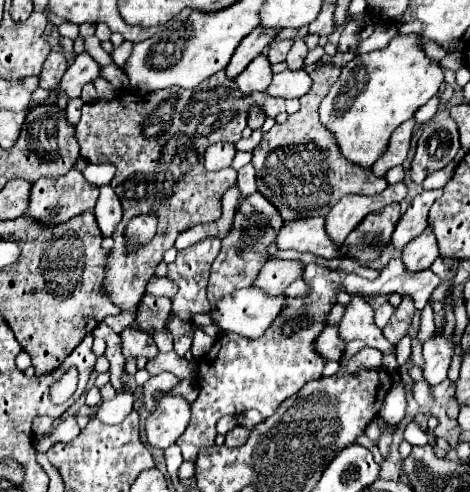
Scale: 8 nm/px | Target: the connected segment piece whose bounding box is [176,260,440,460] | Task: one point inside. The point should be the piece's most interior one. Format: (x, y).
(238, 374)

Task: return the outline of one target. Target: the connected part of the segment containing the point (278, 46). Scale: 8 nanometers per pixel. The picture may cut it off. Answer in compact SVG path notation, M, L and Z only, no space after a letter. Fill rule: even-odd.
M294 40L272 42L270 54L268 54L268 60L270 60L270 64L276 64L276 62L284 62L284 60L286 60L286 54L288 54L288 50L292 48L292 42L294 42Z

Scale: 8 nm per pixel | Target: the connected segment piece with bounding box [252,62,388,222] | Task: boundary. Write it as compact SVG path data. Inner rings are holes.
M332 62L316 68L312 78L312 88L300 98L302 108L288 116L284 124L274 124L270 132L266 132L260 144L252 152L252 166L256 170L258 192L268 198L280 212L284 222L312 218L312 216L328 216L332 206L348 194L366 194L374 196L386 190L386 180L376 178L372 170L364 172L364 168L356 168L340 156L336 144L332 144L332 136L322 128L318 118L320 100L328 94L328 88L340 76L338 66Z

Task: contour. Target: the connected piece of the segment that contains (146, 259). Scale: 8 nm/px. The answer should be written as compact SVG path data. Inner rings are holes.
M216 72L206 80L208 88L194 88L194 90L184 90L184 88L168 88L160 92L152 92L150 96L142 98L134 90L126 88L120 90L114 100L94 100L82 106L82 118L76 126L76 140L80 144L80 156L84 158L94 158L94 162L110 162L116 166L116 174L112 178L112 188L118 194L124 216L122 222L116 226L112 238L114 246L108 252L106 260L106 272L104 272L104 282L102 282L102 292L114 302L114 306L120 308L118 316L106 316L104 322L114 330L122 332L124 326L130 326L136 318L138 304L144 298L144 288L148 280L154 276L156 266L162 262L164 252L174 246L176 238L180 232L204 224L204 222L214 222L222 214L220 206L220 196L236 182L236 170L234 168L224 168L216 172L208 172L204 168L204 150L214 144L214 142L238 142L242 136L242 130L246 128L246 114L248 108L258 104L264 108L264 114L270 118L276 118L276 114L284 112L284 100L272 98L266 92L256 92L252 96L240 96L236 92L236 82L228 80L224 72ZM142 212L156 212L160 220L160 228L156 232L156 238L148 248L140 248L136 256L124 256L124 228L132 216L138 216Z

